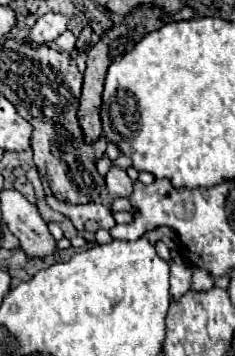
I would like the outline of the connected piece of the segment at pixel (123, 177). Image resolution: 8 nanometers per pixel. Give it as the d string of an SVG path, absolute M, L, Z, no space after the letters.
M112 165L110 171L106 173L106 187L114 199L116 197L128 197L132 193L132 181L130 181L126 169Z

